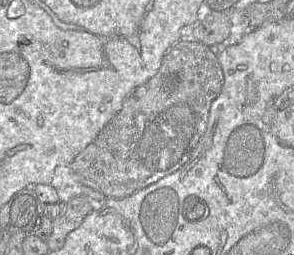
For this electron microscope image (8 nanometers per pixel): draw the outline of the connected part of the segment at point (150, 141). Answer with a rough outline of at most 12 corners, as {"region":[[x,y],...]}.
{"region":[[175,43],[69,165],[122,199],[181,168],[223,86]]}

